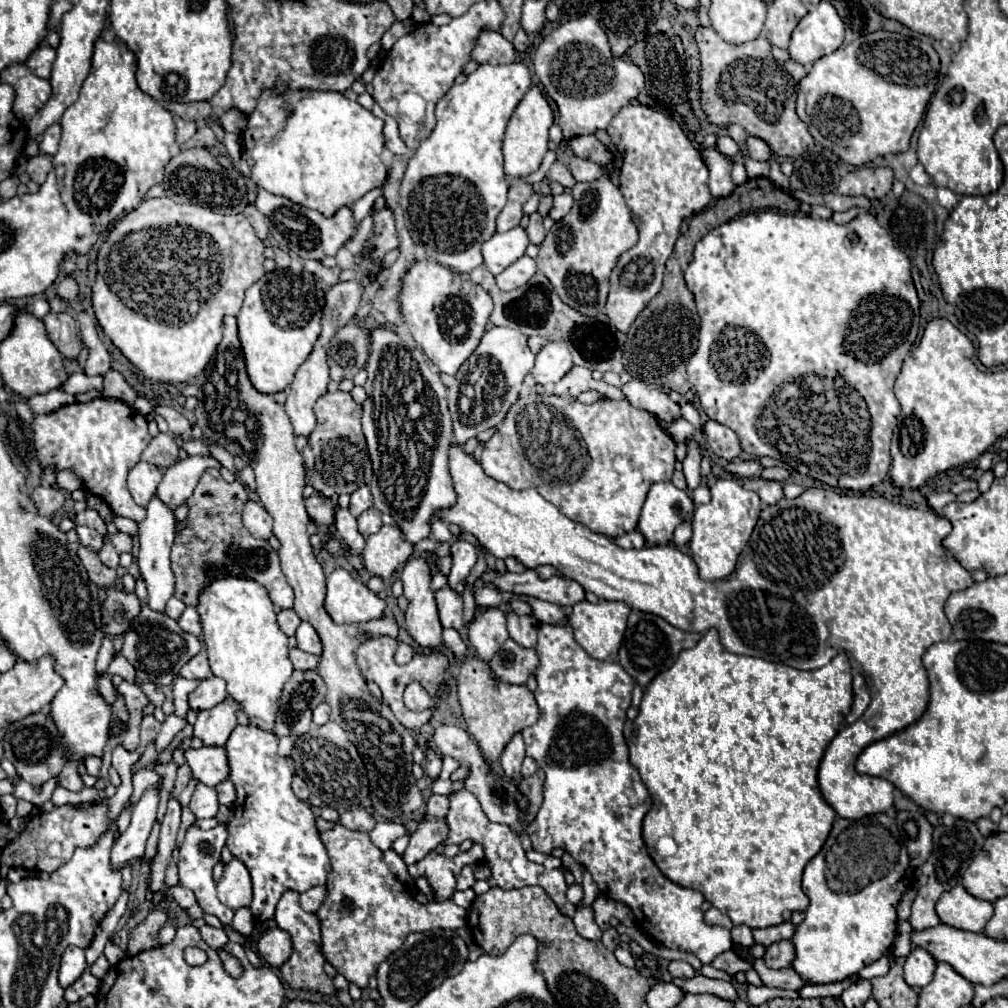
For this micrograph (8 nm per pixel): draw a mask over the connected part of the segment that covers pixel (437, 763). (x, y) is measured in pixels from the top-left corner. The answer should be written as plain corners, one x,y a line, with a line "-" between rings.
430,750
430,752
426,754
426,760
422,762
422,768
424,768
426,776
428,776
432,782
438,780
438,778
440,778
440,770
442,770
442,760
440,760
440,756
438,756
434,750

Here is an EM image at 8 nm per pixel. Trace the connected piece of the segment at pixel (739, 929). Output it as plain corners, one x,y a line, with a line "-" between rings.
734,926
732,928
732,940
734,940
734,944
740,944
742,948
746,948
746,962
754,962
754,956
750,954
750,950
752,950
752,946
756,944
754,942
754,938
752,938
752,930
750,928
746,928
746,926

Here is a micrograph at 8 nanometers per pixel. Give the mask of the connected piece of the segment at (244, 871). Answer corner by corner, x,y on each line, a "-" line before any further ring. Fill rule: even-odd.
232,858
218,880
218,898
232,910
246,908
252,902
252,878
246,864

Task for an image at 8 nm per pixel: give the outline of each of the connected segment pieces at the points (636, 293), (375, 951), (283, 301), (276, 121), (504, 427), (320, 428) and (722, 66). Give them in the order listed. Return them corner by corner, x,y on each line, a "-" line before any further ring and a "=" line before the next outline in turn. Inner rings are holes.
628,104
612,118
606,130
622,154
620,188
640,232
638,242
618,258
612,270
606,302
610,322
620,332
628,332
630,324
662,286
664,264
680,236
682,220
704,210
712,196
708,190
708,168
700,150
692,146
680,124
667,112
=
334,824
334,828
320,834
320,838
332,862
332,872
328,874
326,884
328,896
316,912
322,924
322,950
326,960
348,982
366,988
368,978
376,972
378,964
386,960
390,952
398,950
408,934
434,928
456,930
466,924
468,912
452,900
420,904
410,890
394,878
382,858
382,850
370,842
366,832
=
276,268
246,290
238,314
238,336
246,358
246,370
256,390
274,394
292,384
296,370
310,356
320,336
322,310
324,288
306,270
292,272
290,268
=
264,88
260,98
258,98
258,106
256,110
248,116
248,126
242,134
242,146
244,146
244,154
250,156
246,158
248,164
250,164
250,178
254,180
254,184
258,188
264,188
272,194
278,194
278,196
284,196
284,198
290,198
292,202
296,204
302,204
306,208
312,208
324,216
334,216
336,210
340,210
342,206
352,206
356,200
360,200
366,192
374,190
374,188
380,188
386,180
386,166
382,162
382,150
384,150
384,134
382,134
382,128
384,128
384,120
376,118
370,110
362,108
354,98
346,98
342,92
324,92
324,90
308,90
308,88
284,88
280,94
274,94
272,90
=
548,394
520,396
508,410
504,422
482,450
482,468
494,480
504,482
512,490
534,488
554,504
566,518
588,526
592,532
608,538
636,530
640,508
652,484
668,482
674,474
676,442
666,434
650,412
636,410
626,400
600,398
594,404
580,404
574,398
=
326,392
318,398
314,406
316,414
316,428
308,436
308,446
314,454
314,474
306,480
310,486
316,488
318,494
338,500
340,494
352,494
362,484
370,484
372,480
372,464
366,446
366,438
360,428
362,406
352,400
346,392
=
698,28
696,42
700,50
700,88
702,110
710,124
740,124
748,134
766,140
774,154
798,158
814,146
808,126
796,114
798,82
806,76
802,64
788,60
778,64
772,56
770,42
760,36
740,46
724,42
712,28

